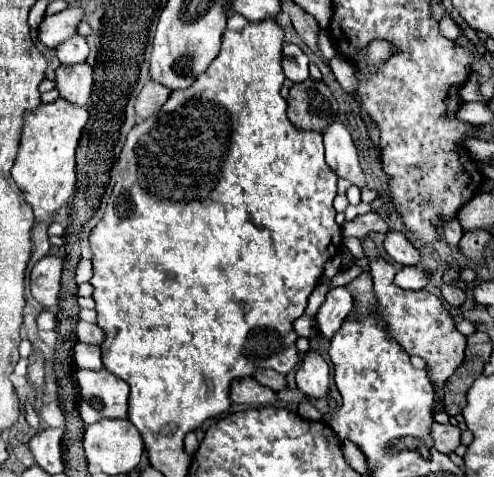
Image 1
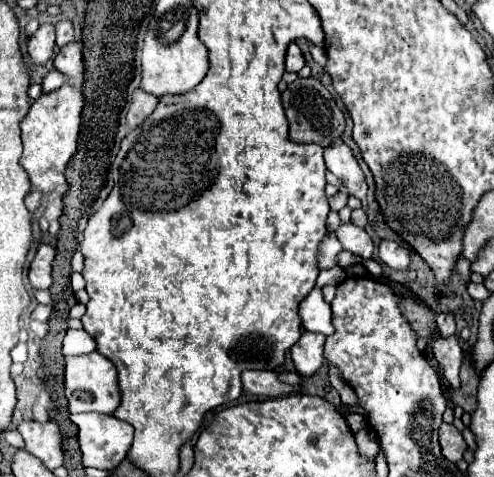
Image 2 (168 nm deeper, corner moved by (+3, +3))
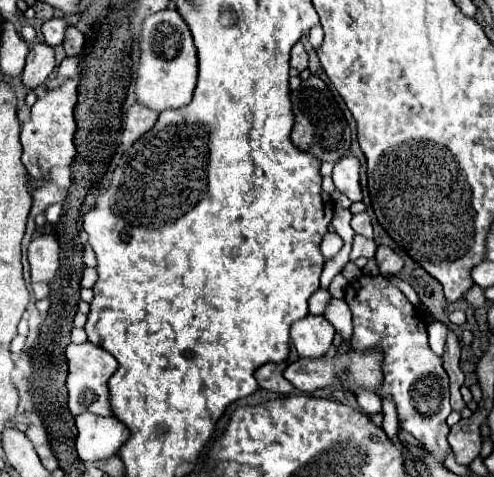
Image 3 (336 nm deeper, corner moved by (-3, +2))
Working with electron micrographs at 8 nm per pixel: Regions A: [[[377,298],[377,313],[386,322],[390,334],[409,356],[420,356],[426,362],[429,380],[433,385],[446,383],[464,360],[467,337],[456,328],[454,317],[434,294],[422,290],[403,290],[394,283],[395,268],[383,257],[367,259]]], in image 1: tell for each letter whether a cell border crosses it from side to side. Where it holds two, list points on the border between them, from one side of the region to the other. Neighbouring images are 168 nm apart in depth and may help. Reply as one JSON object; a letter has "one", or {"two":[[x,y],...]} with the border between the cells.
{"A":"one"}

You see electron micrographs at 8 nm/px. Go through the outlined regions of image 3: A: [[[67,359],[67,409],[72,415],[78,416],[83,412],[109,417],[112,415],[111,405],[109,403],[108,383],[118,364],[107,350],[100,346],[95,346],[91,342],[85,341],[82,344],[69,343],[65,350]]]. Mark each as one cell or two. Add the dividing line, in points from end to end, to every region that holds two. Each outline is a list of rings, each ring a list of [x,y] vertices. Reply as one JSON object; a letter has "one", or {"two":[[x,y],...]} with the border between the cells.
{"A":"one"}

